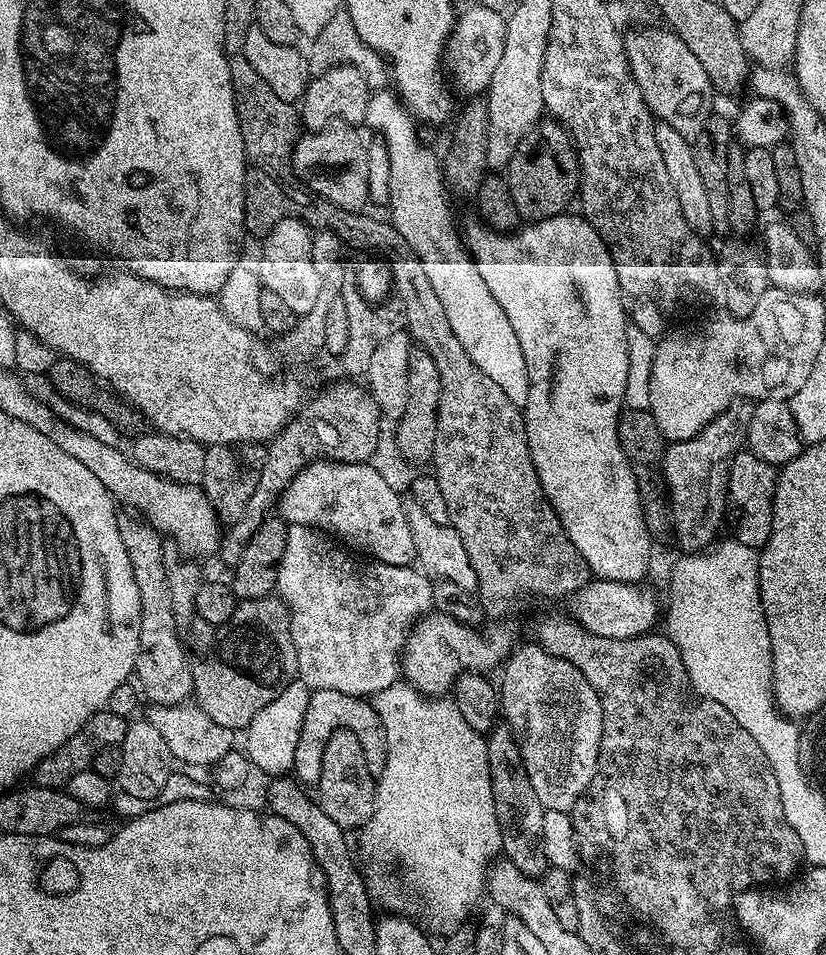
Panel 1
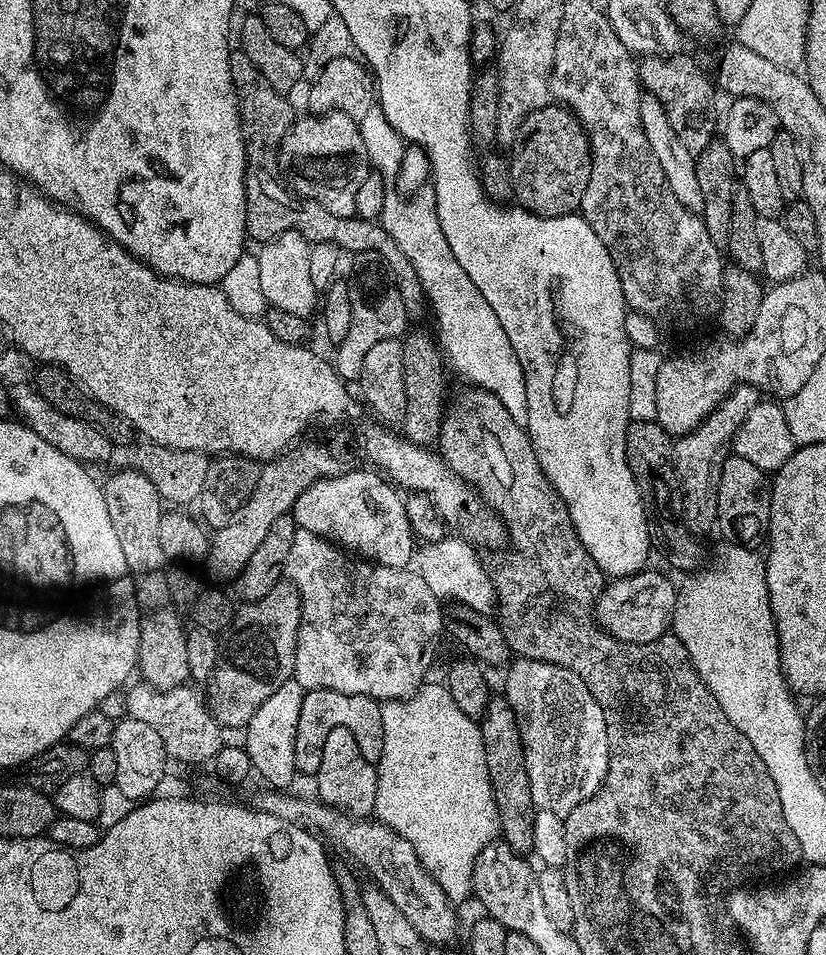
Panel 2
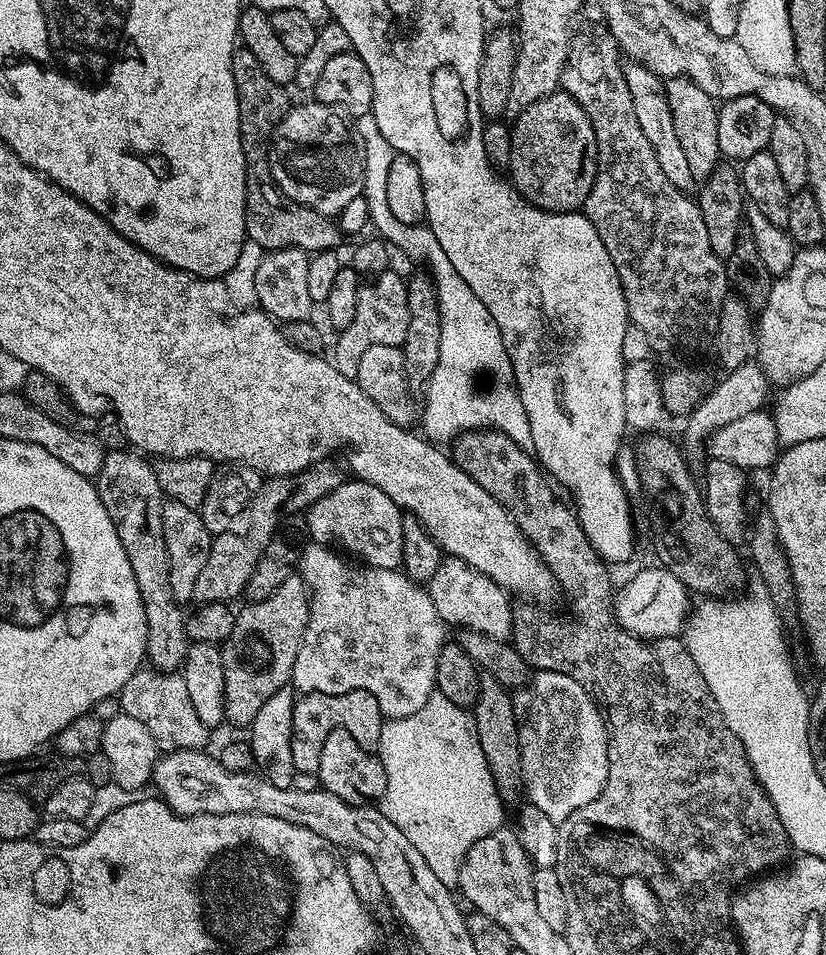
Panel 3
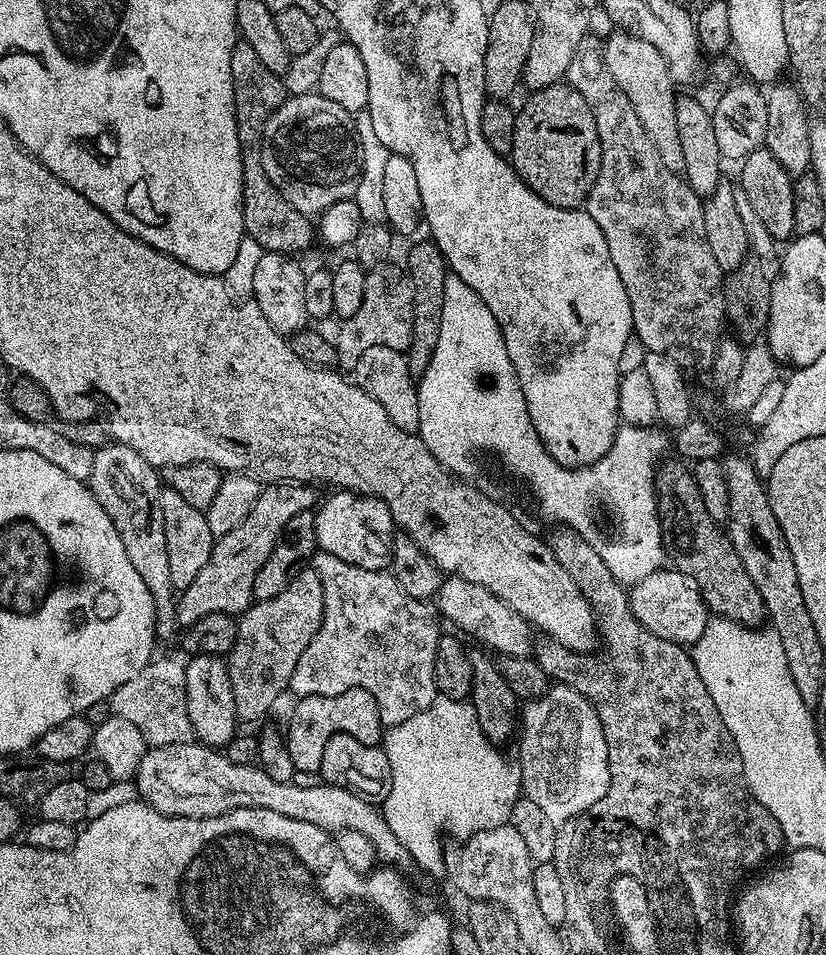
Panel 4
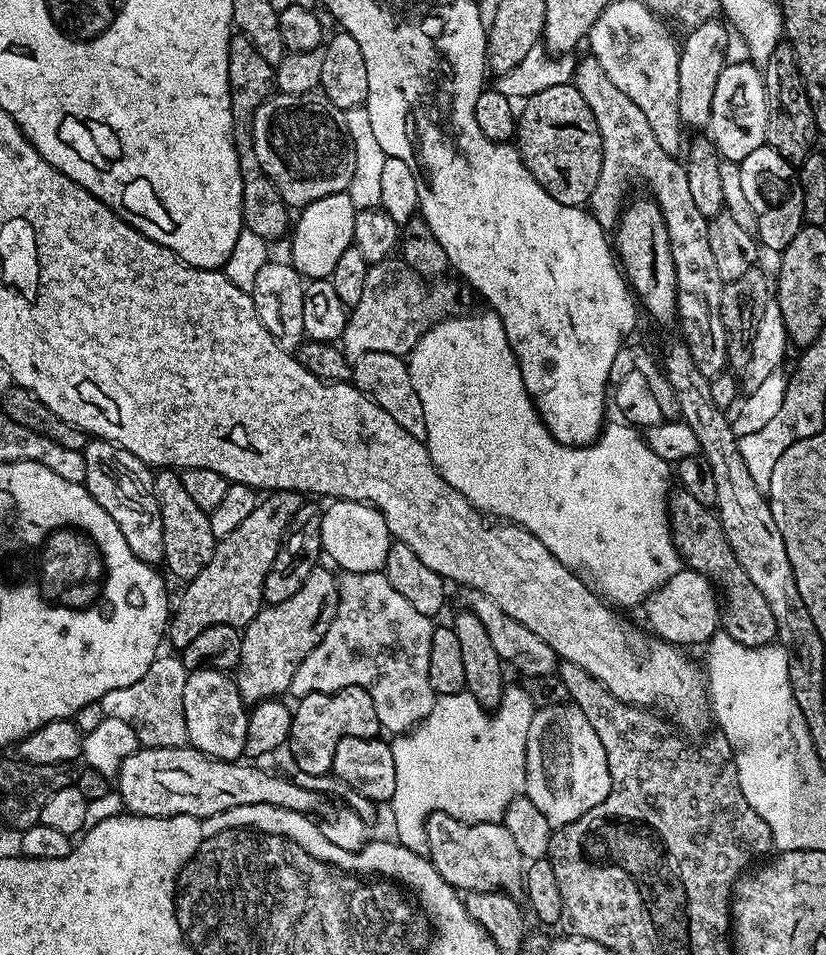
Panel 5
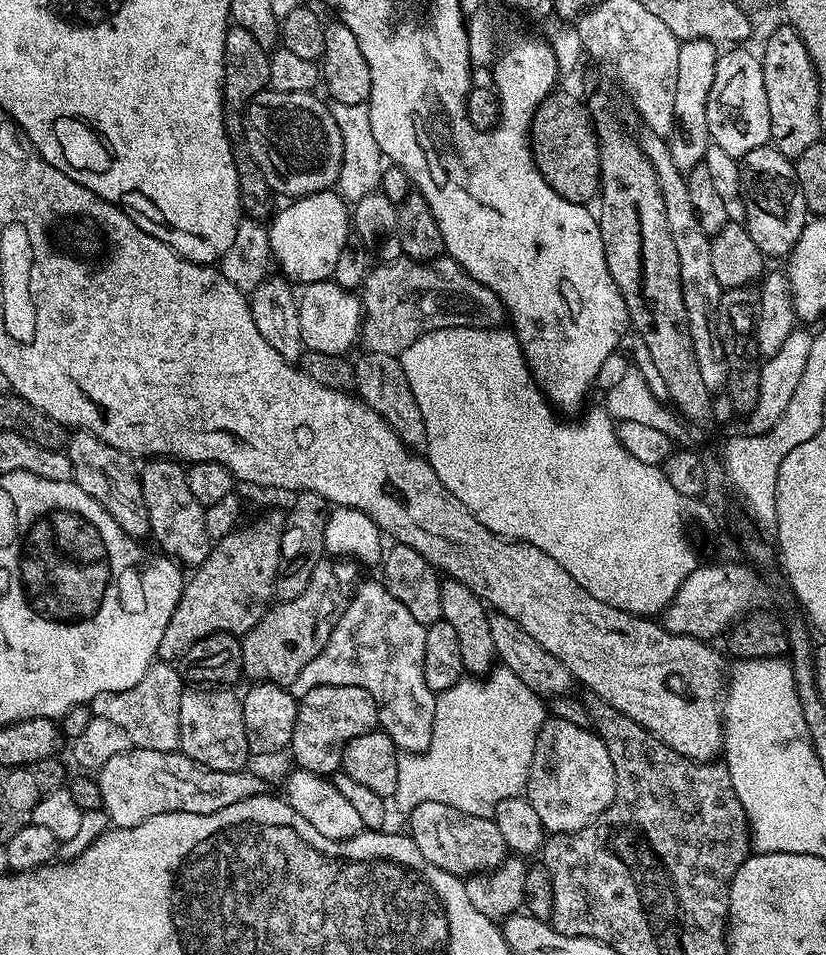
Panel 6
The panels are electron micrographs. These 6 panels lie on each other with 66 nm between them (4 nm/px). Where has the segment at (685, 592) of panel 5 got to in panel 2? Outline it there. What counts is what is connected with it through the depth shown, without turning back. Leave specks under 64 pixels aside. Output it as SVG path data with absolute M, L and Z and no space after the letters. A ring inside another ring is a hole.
M651 570L609 579L596 600L594 609L596 622L622 642L631 644L654 642L669 631L677 591L675 583L672 585L662 573Z

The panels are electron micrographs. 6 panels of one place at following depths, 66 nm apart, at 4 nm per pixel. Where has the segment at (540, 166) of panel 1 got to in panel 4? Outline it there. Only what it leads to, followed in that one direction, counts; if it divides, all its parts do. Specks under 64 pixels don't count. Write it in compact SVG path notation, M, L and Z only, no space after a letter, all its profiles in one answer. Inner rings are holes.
M571 84L535 89L515 113L510 163L548 205L578 210L587 203L601 166L601 140L589 103Z

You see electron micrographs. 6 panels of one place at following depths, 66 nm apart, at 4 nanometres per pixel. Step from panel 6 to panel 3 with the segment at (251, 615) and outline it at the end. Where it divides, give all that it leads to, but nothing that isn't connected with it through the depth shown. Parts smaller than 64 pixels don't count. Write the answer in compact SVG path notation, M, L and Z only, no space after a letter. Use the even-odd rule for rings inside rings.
M321 462L312 464L306 471L296 472L292 476L274 476L265 479L258 494L251 499L246 509L234 518L232 528L213 537L210 546L210 558L198 574L198 582L194 582L192 600L200 604L214 602L232 602L235 596L244 596L244 587L258 566L258 558L262 550L270 542L280 525L288 517L307 511L314 502L333 492L342 482L341 477L330 476L328 464Z

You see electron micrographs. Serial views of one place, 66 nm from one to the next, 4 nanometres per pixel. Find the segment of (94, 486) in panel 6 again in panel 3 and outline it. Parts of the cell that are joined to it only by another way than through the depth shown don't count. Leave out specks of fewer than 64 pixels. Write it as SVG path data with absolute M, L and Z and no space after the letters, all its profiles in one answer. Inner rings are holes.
M132 450L108 452L94 483L98 498L102 498L102 506L106 506L106 514L110 514L110 522L114 522L114 530L118 530L122 550L126 550L126 558L130 558L134 582L138 582L138 594L142 594L148 631L147 663L161 672L174 672L183 665L190 641L186 612L180 609L183 608L181 601L176 600L170 590L166 538L162 534L162 506L166 497L158 486L155 467L147 462L143 455Z

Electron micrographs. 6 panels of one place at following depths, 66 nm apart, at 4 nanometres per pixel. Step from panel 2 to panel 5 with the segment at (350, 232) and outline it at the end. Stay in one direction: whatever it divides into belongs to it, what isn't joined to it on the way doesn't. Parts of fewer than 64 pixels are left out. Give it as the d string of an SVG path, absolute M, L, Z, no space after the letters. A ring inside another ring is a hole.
M239 34L233 35L228 47L228 77L230 78L230 94L232 95L232 133L238 154L238 166L242 174L242 214L247 231L258 234L258 238L275 242L279 236L287 237L290 232L289 205L278 194L278 190L270 182L270 178L262 170L258 162L258 154L254 154L254 138L252 137L252 115L273 95L276 86L276 69L258 50L254 50L254 42Z

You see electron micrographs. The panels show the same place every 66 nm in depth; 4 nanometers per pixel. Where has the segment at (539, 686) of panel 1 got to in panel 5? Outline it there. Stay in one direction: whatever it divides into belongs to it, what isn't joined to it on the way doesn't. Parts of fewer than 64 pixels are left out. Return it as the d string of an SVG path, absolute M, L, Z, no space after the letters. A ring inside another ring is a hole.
M567 702L537 707L534 718L530 722L530 730L526 734L526 746L524 749L526 750L526 782L524 783L523 795L528 796L530 802L534 802L534 806L538 806L538 810L542 810L542 814L546 814L546 818L552 825L563 826L582 818L582 814L594 810L594 806L598 806L598 802L602 802L606 798L606 794L610 794L612 783L610 782L610 766L606 762L606 750L602 750L602 742L598 739L598 734L594 734L594 726L590 726L589 720L586 719L586 714L582 714L582 710L576 703Z

